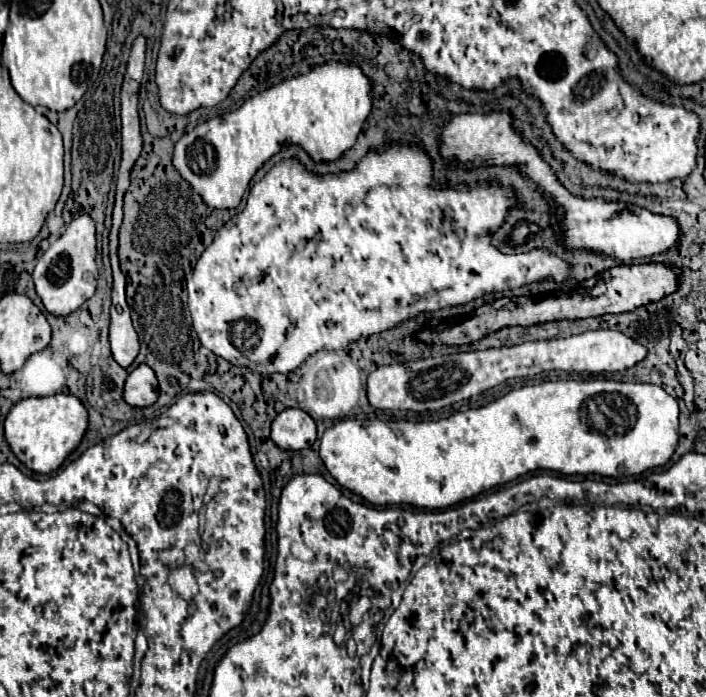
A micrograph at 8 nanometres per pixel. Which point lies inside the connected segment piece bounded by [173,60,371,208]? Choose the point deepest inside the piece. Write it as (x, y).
(323, 111)

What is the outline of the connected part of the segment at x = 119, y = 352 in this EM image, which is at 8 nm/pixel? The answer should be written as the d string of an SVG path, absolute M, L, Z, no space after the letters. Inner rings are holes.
M120 301L114 302L111 308L111 326L109 326L109 342L115 356L115 362L123 368L131 366L135 356L139 354L139 336L131 324L129 306L121 306Z

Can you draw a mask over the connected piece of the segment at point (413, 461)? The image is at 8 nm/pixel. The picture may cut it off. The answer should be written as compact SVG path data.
M557 380L511 390L483 408L457 412L437 422L339 420L325 430L319 454L331 476L343 488L375 506L411 504L415 508L443 510L535 470L553 470L567 476L635 476L665 466L675 454L677 444L679 406L661 386L613 380Z

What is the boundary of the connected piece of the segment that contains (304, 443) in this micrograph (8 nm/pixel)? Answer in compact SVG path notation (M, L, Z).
M287 408L273 420L271 440L283 450L305 450L317 440L317 426L307 412Z

